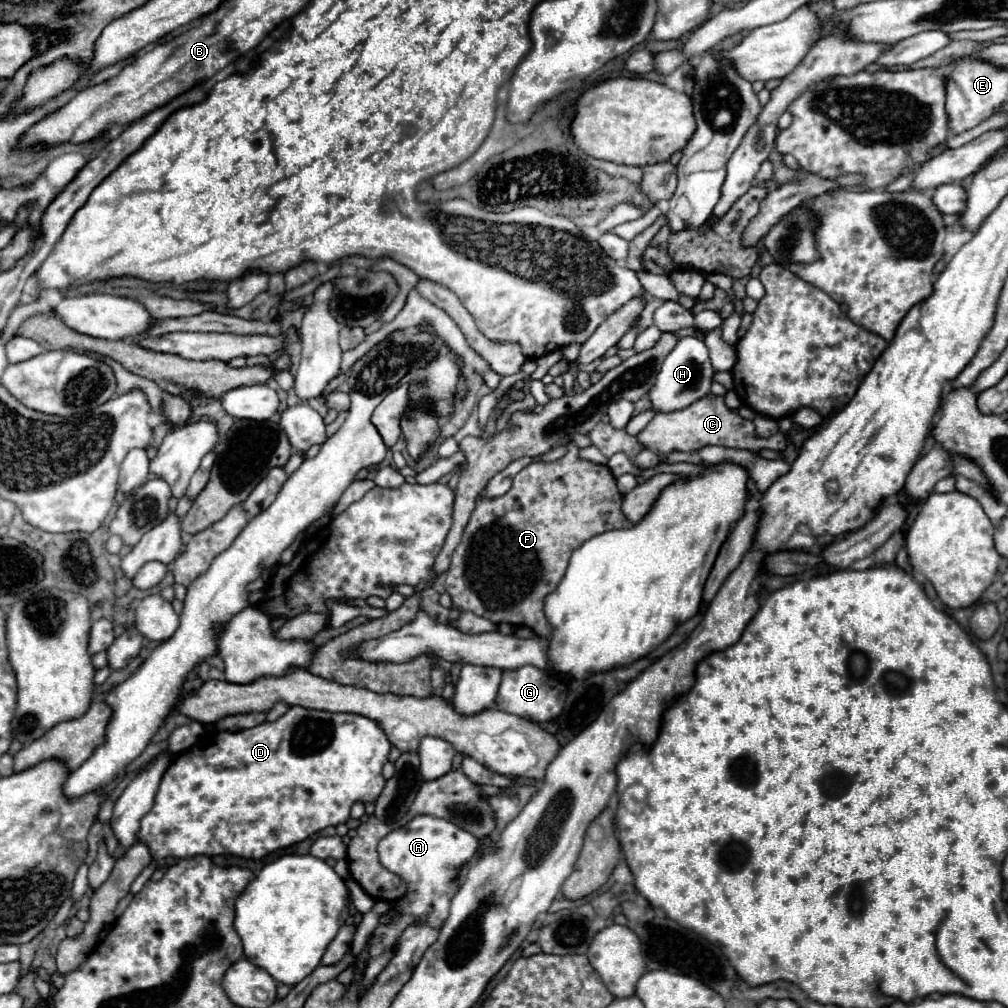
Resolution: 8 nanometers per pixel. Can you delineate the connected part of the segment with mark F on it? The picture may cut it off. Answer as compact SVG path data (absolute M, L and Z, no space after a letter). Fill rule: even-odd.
M568 443L568 451L554 463L530 463L512 481L508 493L488 499L478 497L476 509L464 527L462 541L452 555L450 569L446 571L446 593L452 597L454 607L460 611L472 611L492 623L510 623L530 627L538 637L550 635L550 625L544 617L544 597L552 593L566 573L568 559L576 547L604 531L622 529L632 525L622 513L622 493L616 487L616 479L606 465L596 465L578 459L578 447Z

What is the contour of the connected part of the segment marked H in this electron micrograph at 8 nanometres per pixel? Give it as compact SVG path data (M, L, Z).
M696 335L678 339L678 345L664 359L662 369L658 373L658 379L656 379L656 383L650 391L652 409L668 413L668 411L678 411L678 409L684 409L684 407L692 405L694 401L698 401L698 399L702 399L704 395L710 393L712 377L714 377L714 369L710 365L706 343L702 339L698 339Z

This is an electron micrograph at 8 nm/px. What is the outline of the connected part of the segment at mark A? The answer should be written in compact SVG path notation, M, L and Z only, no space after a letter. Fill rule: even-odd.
M418 815L416 819L392 831L380 841L378 845L380 863L408 883L408 895L400 899L400 903L394 903L400 909L400 917L396 917L390 925L378 925L378 929L374 931L374 939L368 947L370 959L366 965L362 989L370 987L372 981L378 977L378 973L388 965L388 959L392 957L392 947L400 937L400 933L404 931L404 927L420 919L432 923L432 927L440 927L446 921L450 901L460 887L460 883L456 881L458 867L470 861L478 847L486 851L490 849L490 845L492 845L490 839L484 839L480 843L474 835L468 835L468 831L462 831L454 823L448 823L446 819L436 819L432 815Z

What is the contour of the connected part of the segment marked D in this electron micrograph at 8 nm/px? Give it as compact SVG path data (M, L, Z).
M300 705L290 707L276 721L264 721L252 729L242 729L242 731L234 731L234 733L232 731L218 731L214 737L214 743L210 743L204 749L190 749L190 751L180 753L172 761L172 767L166 769L160 789L154 799L154 807L140 821L138 841L150 849L154 859L164 859L164 857L184 859L184 857L194 857L194 855L210 855L210 857L212 855L238 855L238 857L246 857L246 859L262 859L264 855L284 849L284 847L290 847L294 843L300 843L326 827L336 827L340 823L346 823L352 803L356 803L356 801L374 803L386 783L386 779L382 777L382 765L388 761L390 747L392 745L390 745L388 737L384 735L380 725L372 719L366 719L366 717L354 715L354 713L316 711L316 709L306 709Z

